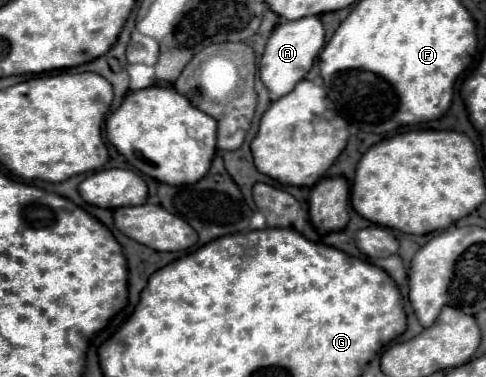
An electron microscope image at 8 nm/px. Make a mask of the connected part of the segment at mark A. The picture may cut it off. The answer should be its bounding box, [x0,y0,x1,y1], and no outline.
[260,17,324,97]

